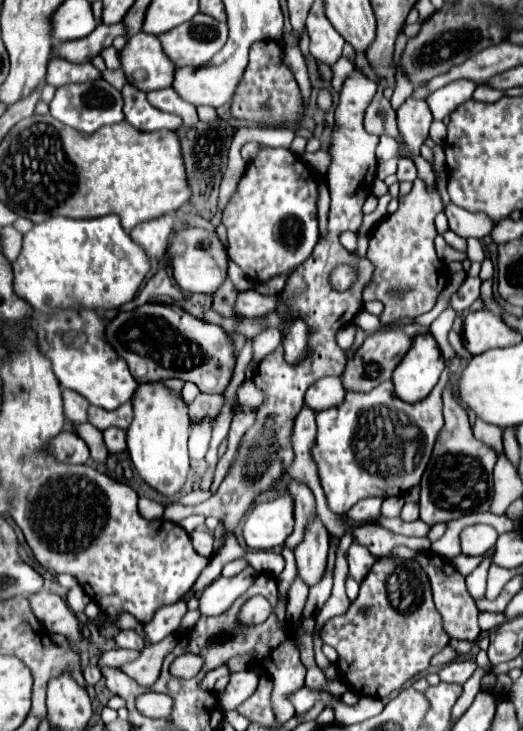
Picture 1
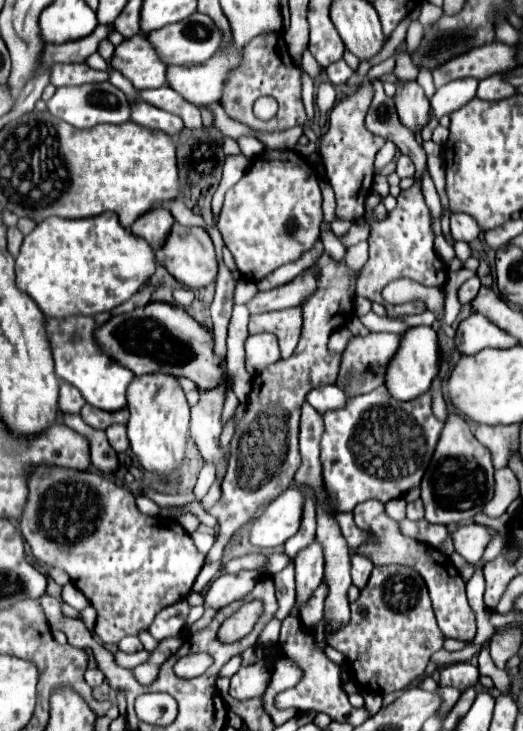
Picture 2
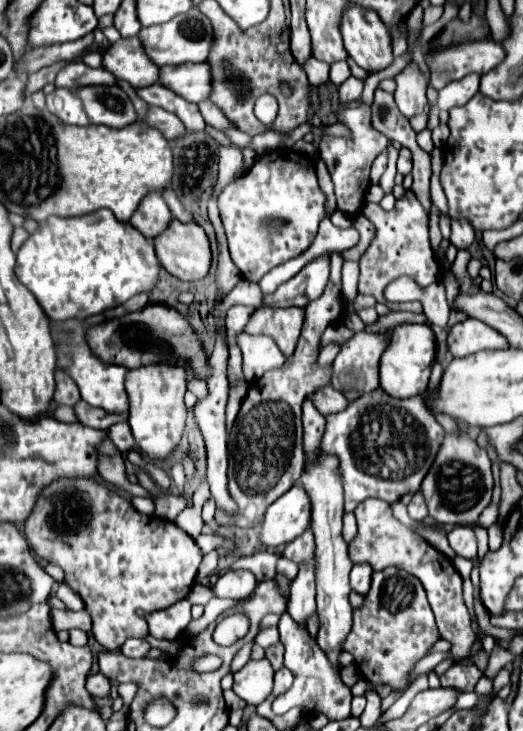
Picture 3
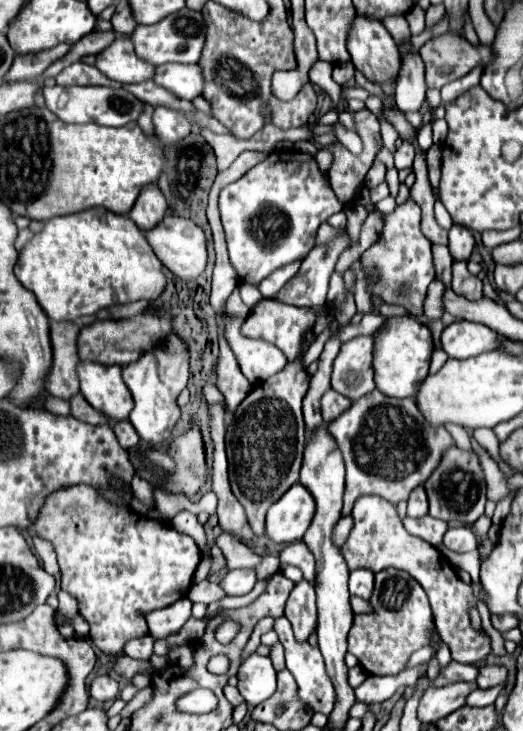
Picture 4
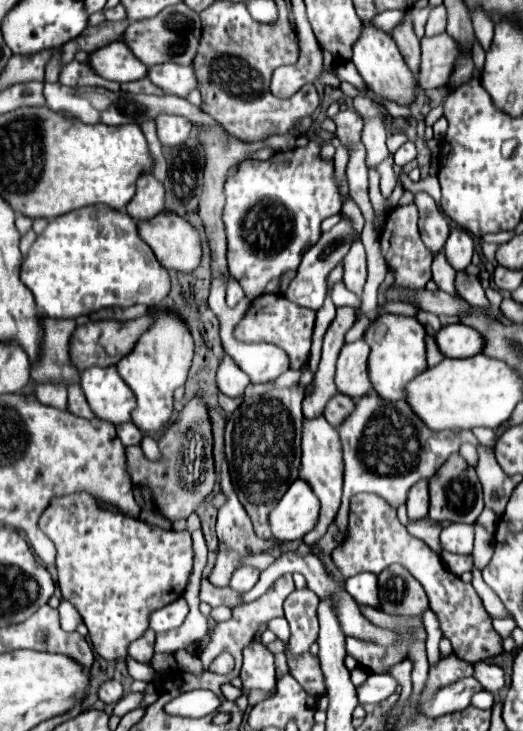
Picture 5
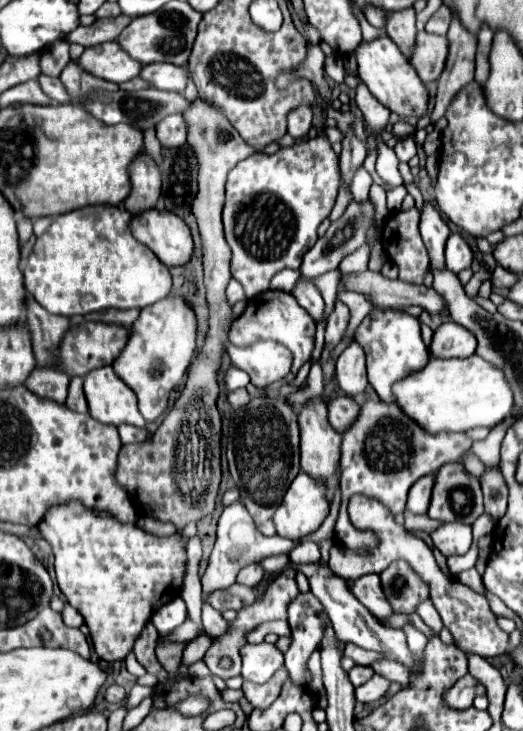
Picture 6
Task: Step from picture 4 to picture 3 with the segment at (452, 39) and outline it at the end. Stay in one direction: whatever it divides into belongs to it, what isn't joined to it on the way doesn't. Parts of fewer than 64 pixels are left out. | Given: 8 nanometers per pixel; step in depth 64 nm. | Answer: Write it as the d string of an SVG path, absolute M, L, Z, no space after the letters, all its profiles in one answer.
M494 40L470 42L446 48L442 52L434 52L426 56L430 66L430 84L440 90L452 80L460 80L468 74L484 76L492 68L496 68L504 60L502 44Z

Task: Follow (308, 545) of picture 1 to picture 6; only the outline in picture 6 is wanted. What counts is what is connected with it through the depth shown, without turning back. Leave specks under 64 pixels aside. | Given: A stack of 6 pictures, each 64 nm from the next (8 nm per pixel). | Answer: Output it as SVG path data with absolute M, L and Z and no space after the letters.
M310 592L296 596L296 600L292 600L292 604L288 606L292 644L284 654L286 658L284 664L294 684L304 684L302 678L304 678L304 668L308 664L308 658L318 648L324 636L324 624L320 612L322 612L322 604Z

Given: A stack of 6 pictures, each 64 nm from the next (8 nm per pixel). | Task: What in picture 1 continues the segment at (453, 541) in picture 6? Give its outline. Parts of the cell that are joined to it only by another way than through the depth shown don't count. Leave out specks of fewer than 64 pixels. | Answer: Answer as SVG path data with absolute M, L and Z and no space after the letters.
M484 524L468 526L460 534L462 552L468 556L480 556L496 544L496 538L498 538L498 534L492 526L484 526Z

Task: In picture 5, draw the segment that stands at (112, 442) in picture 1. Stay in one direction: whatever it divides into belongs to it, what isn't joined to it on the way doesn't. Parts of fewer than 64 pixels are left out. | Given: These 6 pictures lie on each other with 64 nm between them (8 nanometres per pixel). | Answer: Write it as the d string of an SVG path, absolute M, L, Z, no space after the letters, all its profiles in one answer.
M124 422L116 426L116 432L122 440L124 446L138 446L142 442L142 432L132 424L132 422Z

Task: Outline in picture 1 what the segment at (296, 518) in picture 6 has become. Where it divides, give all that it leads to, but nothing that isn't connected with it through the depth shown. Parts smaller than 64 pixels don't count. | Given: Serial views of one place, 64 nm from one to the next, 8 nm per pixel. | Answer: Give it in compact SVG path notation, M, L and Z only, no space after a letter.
M278 496L252 506L246 514L242 536L248 548L272 550L286 542L292 526L292 500L288 500L288 496Z

